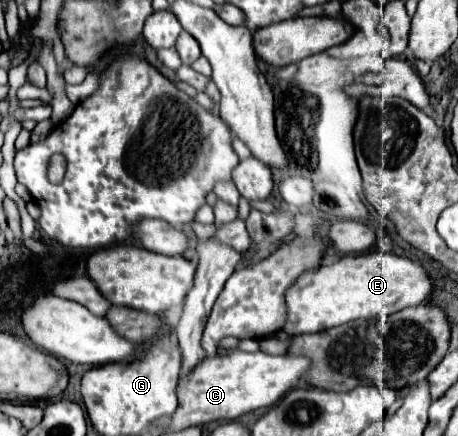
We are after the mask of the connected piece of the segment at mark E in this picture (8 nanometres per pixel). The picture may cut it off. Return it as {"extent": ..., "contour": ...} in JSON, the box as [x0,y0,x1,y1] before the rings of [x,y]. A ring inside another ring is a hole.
{"extent":[286,252,432,336],"contour":[[[386,252],[342,256],[338,262],[302,272],[298,280],[286,290],[286,324],[288,336],[320,332],[358,318],[386,318],[406,306],[418,306],[428,300],[432,292],[426,270],[408,258]]]}

